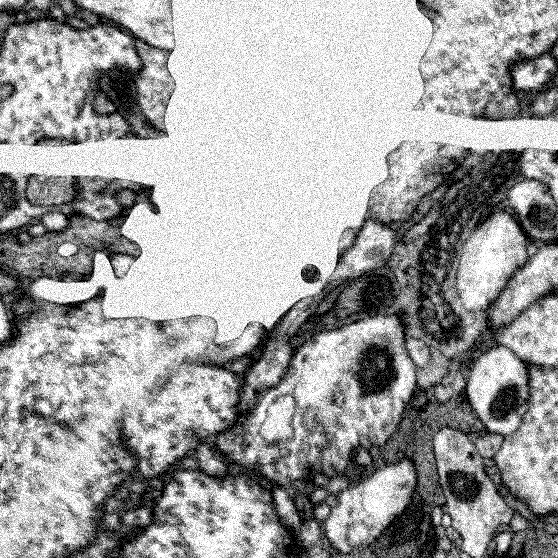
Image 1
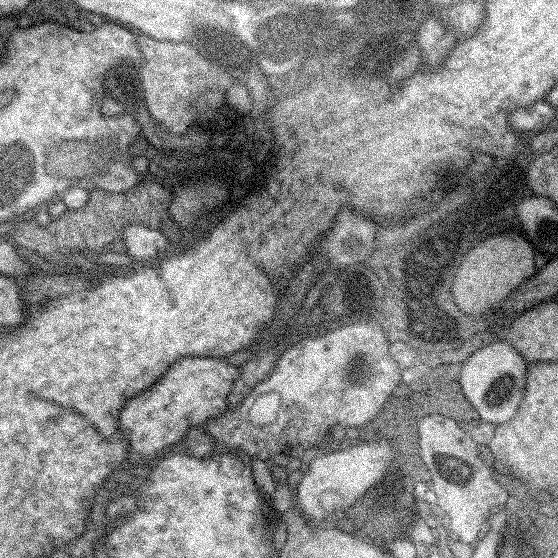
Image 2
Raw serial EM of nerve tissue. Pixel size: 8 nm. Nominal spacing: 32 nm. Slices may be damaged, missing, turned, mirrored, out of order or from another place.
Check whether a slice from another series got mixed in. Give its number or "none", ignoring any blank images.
none

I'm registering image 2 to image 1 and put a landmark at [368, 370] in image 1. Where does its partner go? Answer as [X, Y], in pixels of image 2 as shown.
[352, 373]

